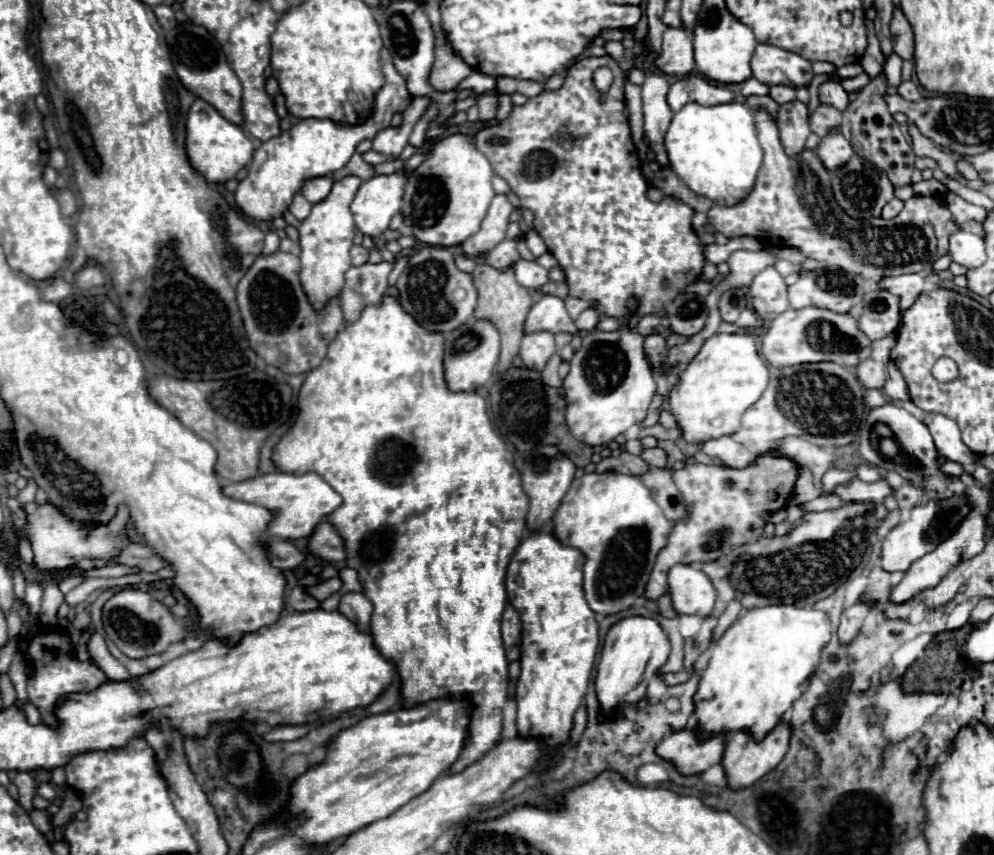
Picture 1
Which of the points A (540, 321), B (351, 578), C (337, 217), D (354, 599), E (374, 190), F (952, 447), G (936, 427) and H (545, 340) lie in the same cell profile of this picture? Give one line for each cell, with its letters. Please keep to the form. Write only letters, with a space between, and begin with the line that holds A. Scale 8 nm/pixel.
A
B
C
D
E
F G
H

